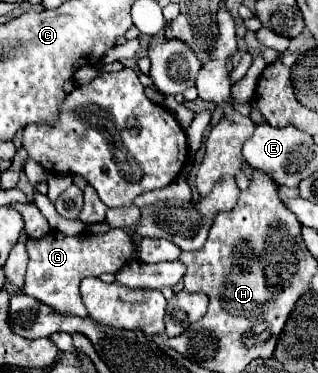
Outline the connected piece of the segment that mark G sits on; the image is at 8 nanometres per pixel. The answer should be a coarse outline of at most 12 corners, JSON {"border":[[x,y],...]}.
{"border":[[126,232],[28,238],[24,292],[84,318],[80,282],[118,272]]}

